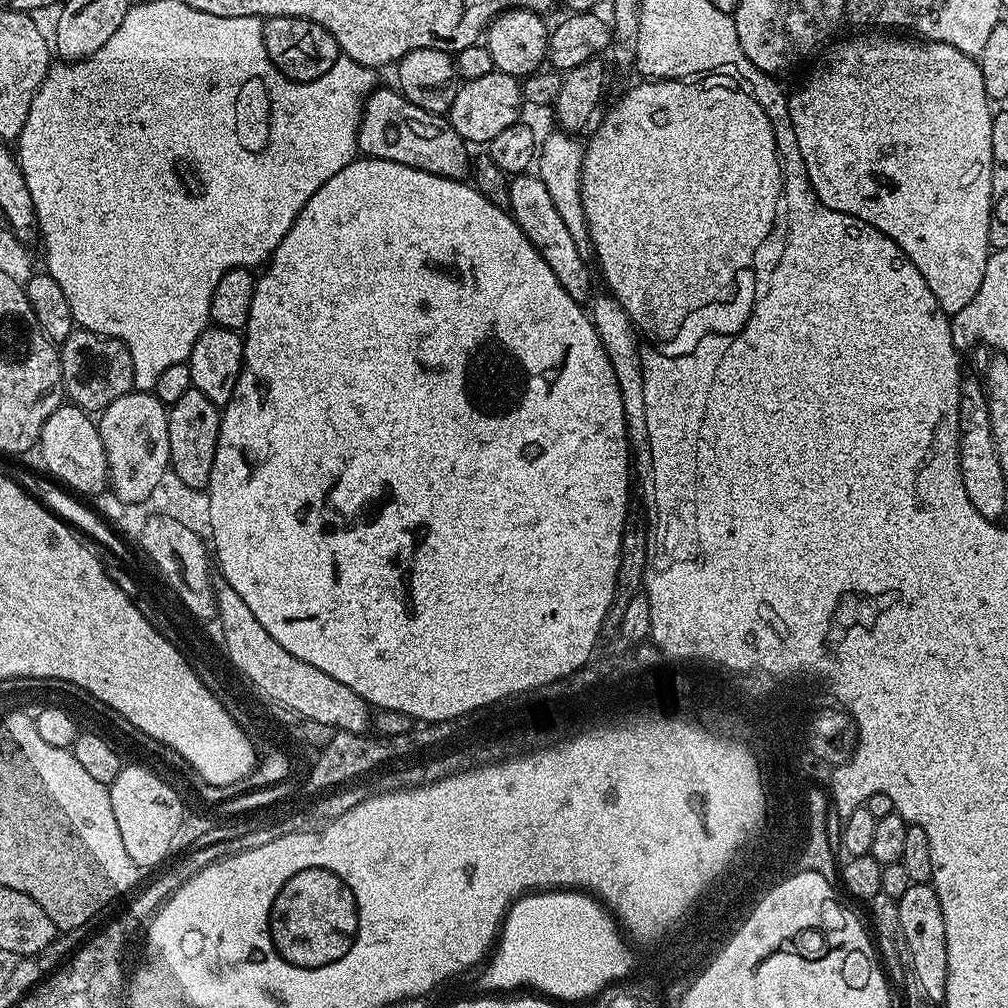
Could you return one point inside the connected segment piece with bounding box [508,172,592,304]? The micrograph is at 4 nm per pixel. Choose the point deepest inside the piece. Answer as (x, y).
(531, 206)

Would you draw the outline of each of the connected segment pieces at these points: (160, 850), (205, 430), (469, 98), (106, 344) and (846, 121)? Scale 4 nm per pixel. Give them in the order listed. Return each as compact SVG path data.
M129 763L108 785L110 806L122 834L122 843L139 868L143 864L156 863L158 859L167 861L173 855L168 847L169 840L172 840L173 833L177 833L176 825L186 820L182 796L169 792L167 784L165 777L155 776L150 769Z
M192 387L168 409L170 468L186 486L195 490L207 489L210 470L214 470L214 454L218 446L221 409L206 394Z
M493 70L483 78L465 80L460 85L458 94L454 94L454 102L446 114L452 129L469 145L487 146L491 140L498 138L506 126L514 126L521 119L522 97L521 81L517 77Z
M75 327L70 337L60 346L60 372L64 383L67 399L90 414L96 414L105 409L116 398L130 392L133 387L133 359L129 348L113 336L100 336L97 332L86 331L85 328Z
M892 34L876 35L880 36L860 36L857 40L848 40L845 44L838 45L837 48L829 47L827 49L829 52L825 54L824 61L805 78L804 85L796 93L791 93L788 96L788 113L790 114L790 122L794 126L794 138L798 138L798 150L802 150L802 162L806 162L806 174L810 178L810 186L814 190L814 194L818 194L820 201L826 206L830 206L830 210L838 210L842 214L850 214L854 218L874 226L882 234L889 236L906 254L906 258L910 258L910 262L914 262L914 266L918 266L918 274L922 274L922 278L926 278L926 286L930 286L930 291L933 292L934 298L938 298L938 306L942 306L944 312L951 314L962 310L962 306L968 305L974 299L974 294L978 294L978 286L982 286L982 274L986 274L986 262L990 255L988 242L990 218L992 217L992 147L990 146L990 130L992 129L994 108L986 94L986 86L982 86L982 70L979 63L973 57L962 54L962 50L954 50L954 46L946 46L945 44L939 44L933 40L923 38L895 40L892 37L895 35Z

